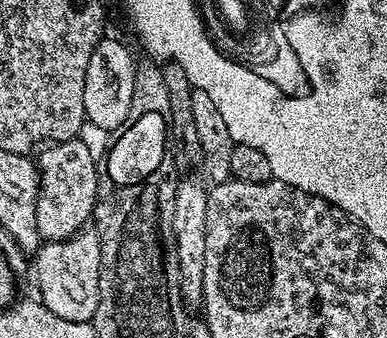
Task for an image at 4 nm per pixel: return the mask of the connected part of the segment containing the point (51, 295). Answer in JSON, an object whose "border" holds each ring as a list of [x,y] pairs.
{"border":[[[80,231],[63,241],[40,244],[33,257],[33,269],[39,276],[38,300],[53,315],[70,321],[94,322],[99,302],[99,273],[101,271],[101,247],[99,236],[93,231]]]}

